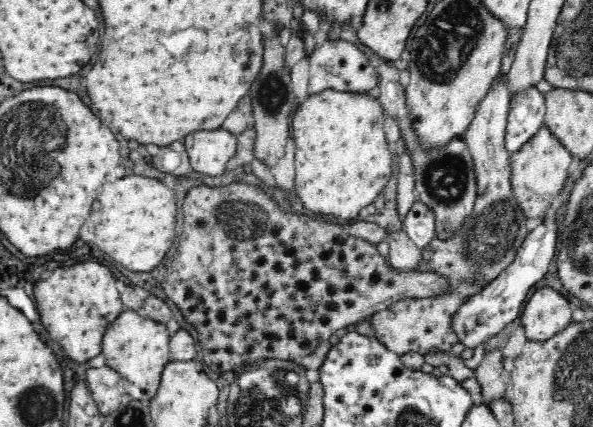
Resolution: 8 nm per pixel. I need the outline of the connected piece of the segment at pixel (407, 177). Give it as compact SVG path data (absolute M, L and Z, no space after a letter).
M404 150L404 154L399 157L400 167L397 175L397 210L400 219L408 215L410 209L416 201L415 194L415 167L409 151Z

